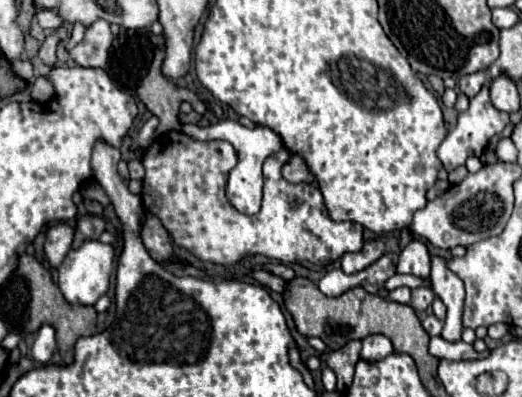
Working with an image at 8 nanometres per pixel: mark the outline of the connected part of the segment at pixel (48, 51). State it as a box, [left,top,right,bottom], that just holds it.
[38,34,60,66]

